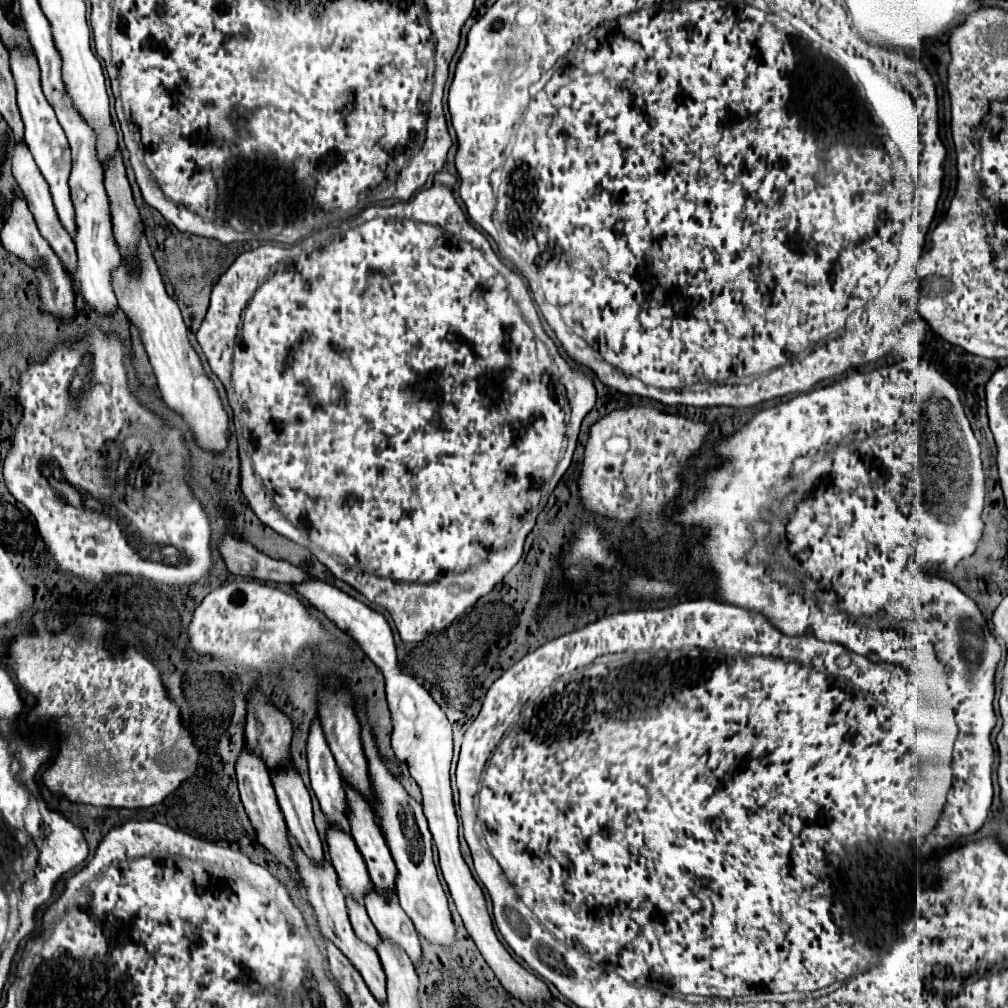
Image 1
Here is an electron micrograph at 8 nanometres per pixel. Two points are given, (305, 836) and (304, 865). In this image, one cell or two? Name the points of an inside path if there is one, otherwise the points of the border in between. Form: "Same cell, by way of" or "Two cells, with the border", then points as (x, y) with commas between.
Two cells, with the border (290, 836), (295, 839), (302, 853), (310, 861), (313, 861), (315, 864), (323, 864), (325, 860)

